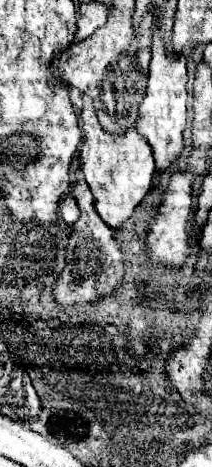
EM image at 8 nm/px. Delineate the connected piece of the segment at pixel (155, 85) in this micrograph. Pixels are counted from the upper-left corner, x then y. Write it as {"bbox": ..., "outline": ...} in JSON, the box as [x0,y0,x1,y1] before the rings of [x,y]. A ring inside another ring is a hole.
{"bbox":[137,38,187,178],"outline":[[[153,38],[151,46],[151,66],[149,66],[149,84],[147,96],[141,104],[141,122],[137,124],[137,132],[151,144],[155,156],[155,178],[167,172],[173,164],[179,162],[181,152],[185,148],[183,132],[187,128],[187,68],[185,56],[167,56],[161,38]]]}

